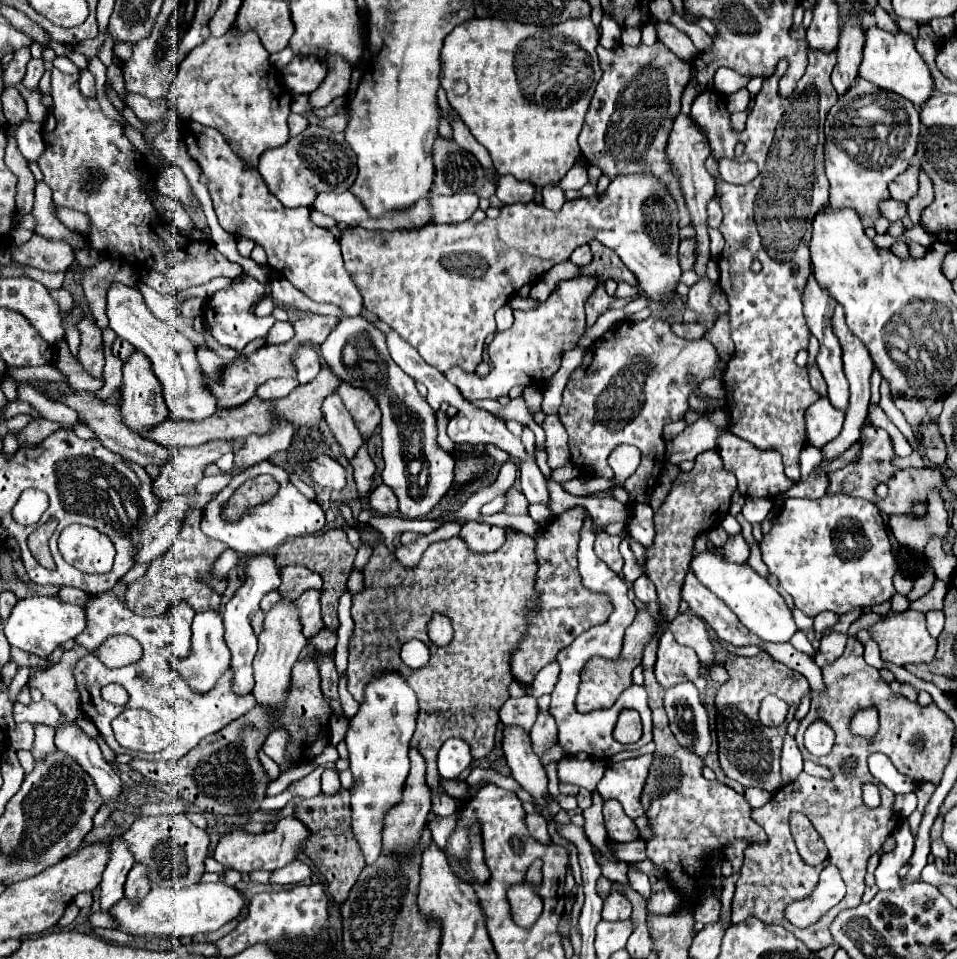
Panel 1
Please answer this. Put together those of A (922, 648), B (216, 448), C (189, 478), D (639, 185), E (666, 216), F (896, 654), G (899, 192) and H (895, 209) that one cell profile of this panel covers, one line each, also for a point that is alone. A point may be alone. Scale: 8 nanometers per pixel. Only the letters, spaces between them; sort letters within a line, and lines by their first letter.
A F
B C
D E
G
H

